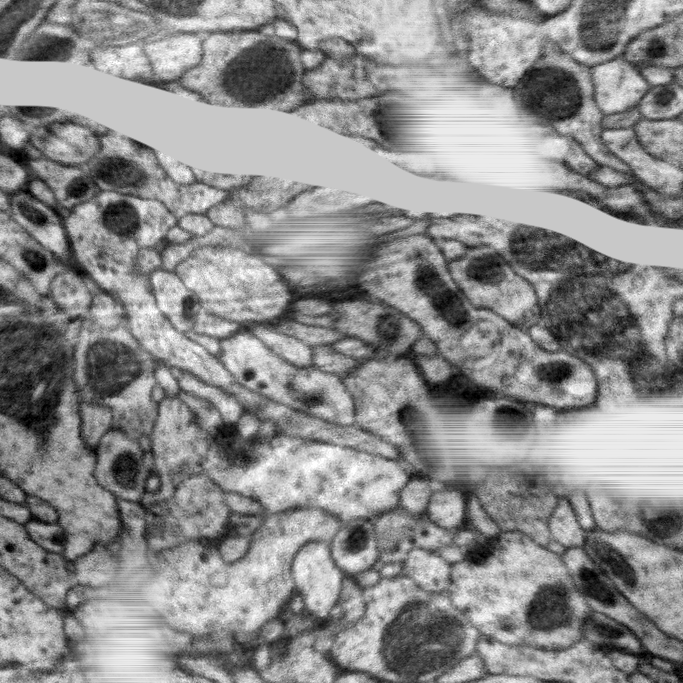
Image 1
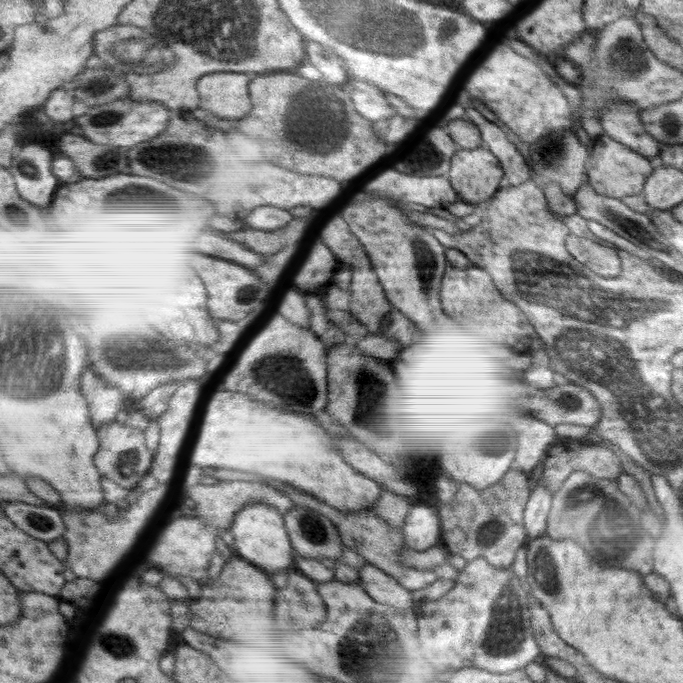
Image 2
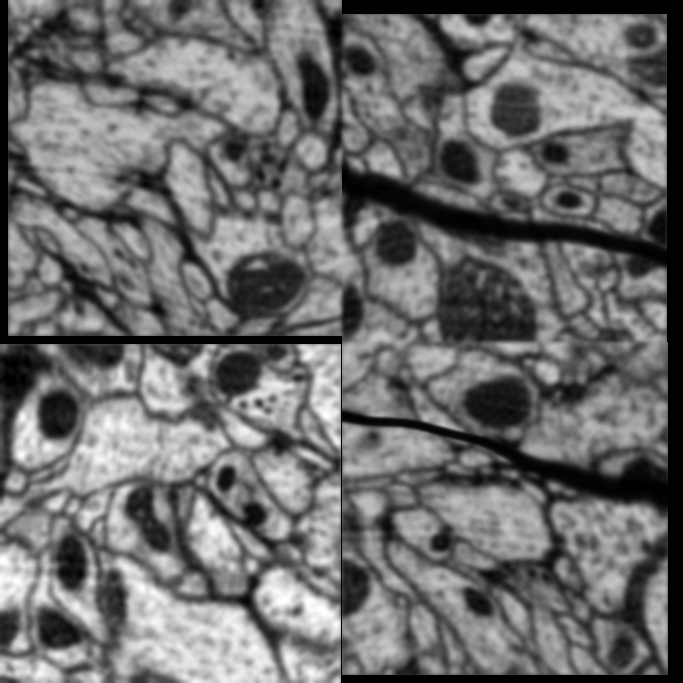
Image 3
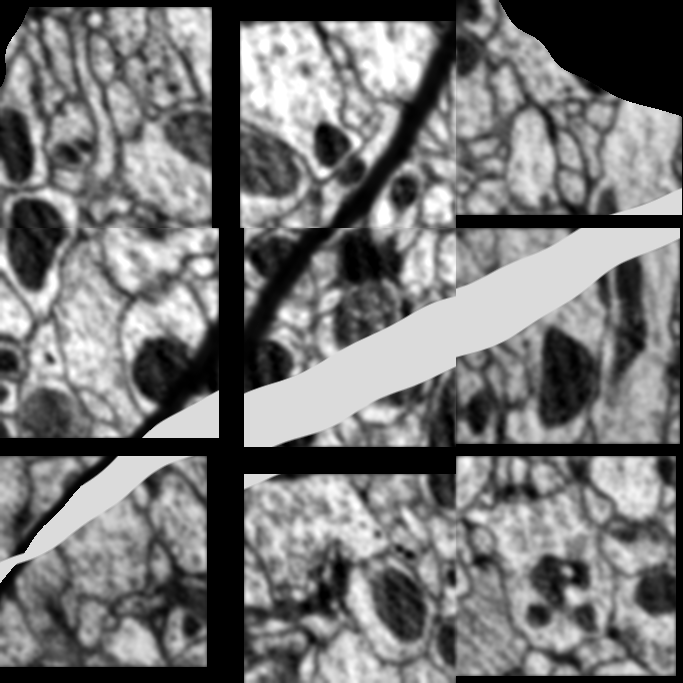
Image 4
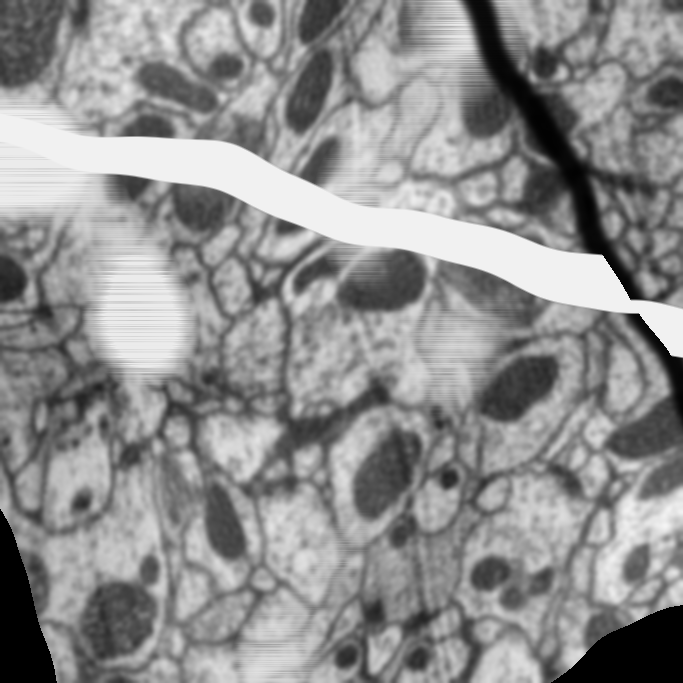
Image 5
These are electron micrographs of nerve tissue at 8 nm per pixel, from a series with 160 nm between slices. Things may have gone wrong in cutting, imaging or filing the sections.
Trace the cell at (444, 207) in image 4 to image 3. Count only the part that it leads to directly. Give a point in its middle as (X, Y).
(315, 152)

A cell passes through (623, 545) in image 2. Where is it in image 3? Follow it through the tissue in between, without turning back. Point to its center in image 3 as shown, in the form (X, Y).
(140, 521)

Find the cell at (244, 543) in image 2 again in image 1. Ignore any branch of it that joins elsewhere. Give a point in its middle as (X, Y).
(322, 586)

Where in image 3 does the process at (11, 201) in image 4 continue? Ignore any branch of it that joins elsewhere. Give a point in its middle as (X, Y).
(588, 255)

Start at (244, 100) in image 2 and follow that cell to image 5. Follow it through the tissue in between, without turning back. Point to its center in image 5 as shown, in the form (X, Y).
(194, 590)

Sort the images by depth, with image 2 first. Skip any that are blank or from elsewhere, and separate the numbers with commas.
2, 1, 3, 5, 4

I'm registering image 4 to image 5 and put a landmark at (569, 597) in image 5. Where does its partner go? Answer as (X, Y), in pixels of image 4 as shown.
(612, 585)

